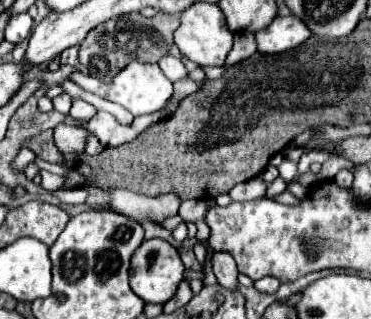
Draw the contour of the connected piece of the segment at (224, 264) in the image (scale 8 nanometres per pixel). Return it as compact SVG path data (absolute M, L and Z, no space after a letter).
M213 253L211 257L211 265L213 265L213 273L219 281L221 287L225 289L237 289L239 283L237 283L237 265L235 265L235 259L227 253Z

